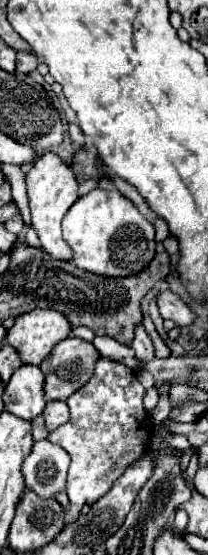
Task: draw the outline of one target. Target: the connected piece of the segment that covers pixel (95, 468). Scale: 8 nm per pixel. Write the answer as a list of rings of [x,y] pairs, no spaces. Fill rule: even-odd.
[[[100,358],[90,382],[66,400],[70,406],[70,420],[48,436],[50,442],[60,444],[72,458],[66,488],[70,504],[64,510],[64,526],[76,522],[82,508],[92,506],[92,502],[104,496],[114,480],[146,452],[152,424],[148,412],[142,408],[144,392],[134,370]]]

